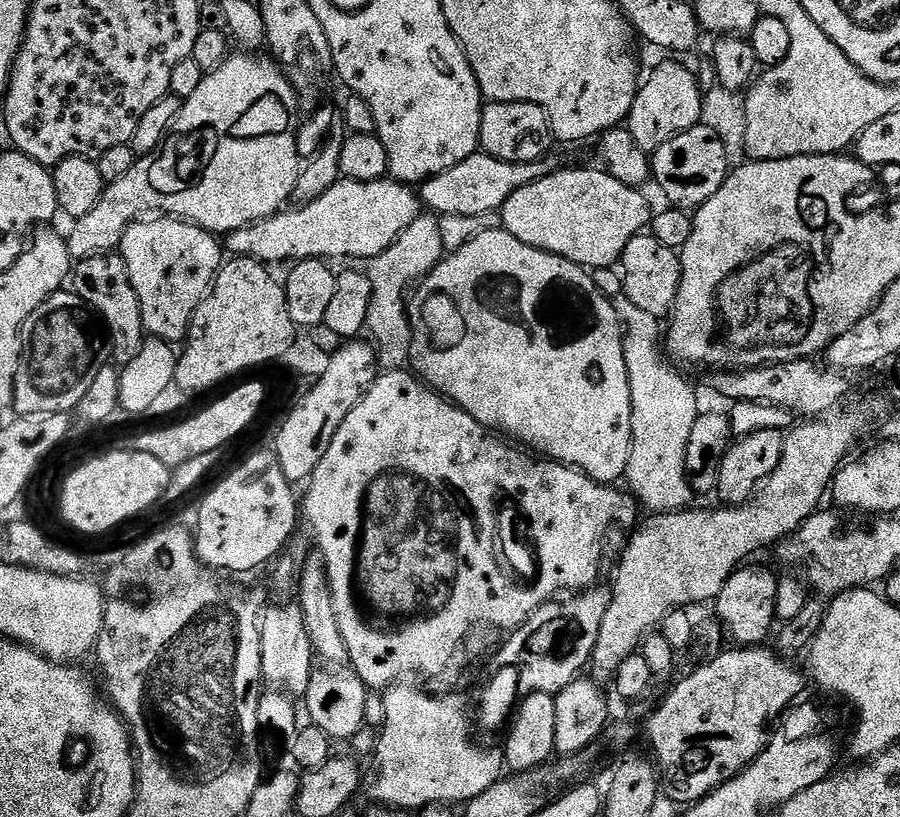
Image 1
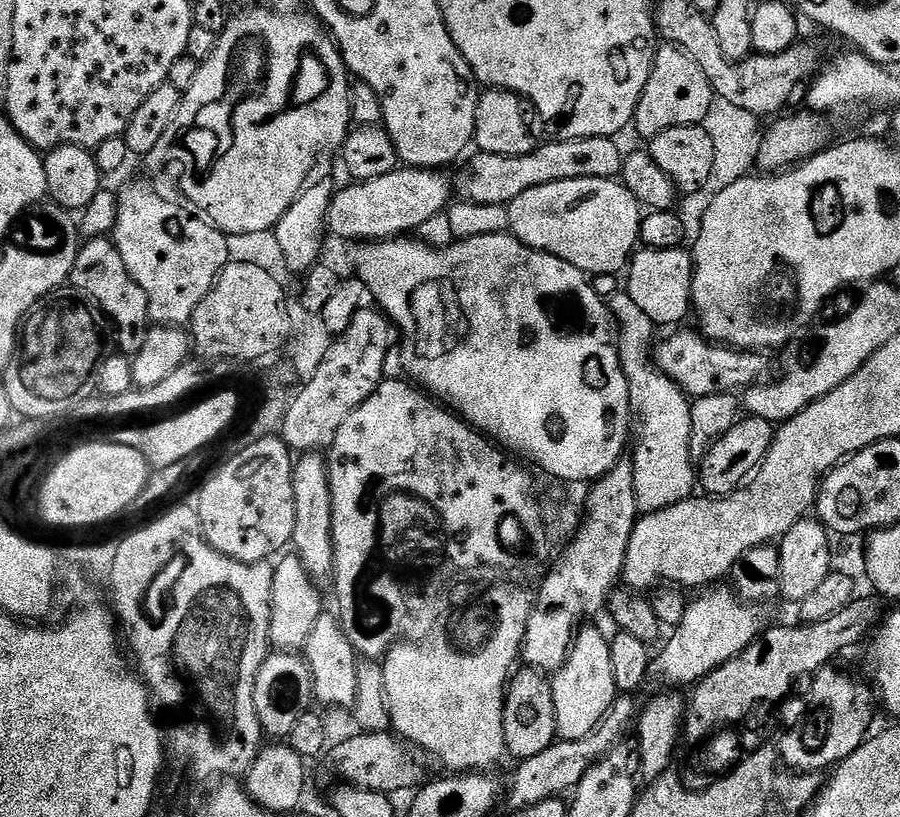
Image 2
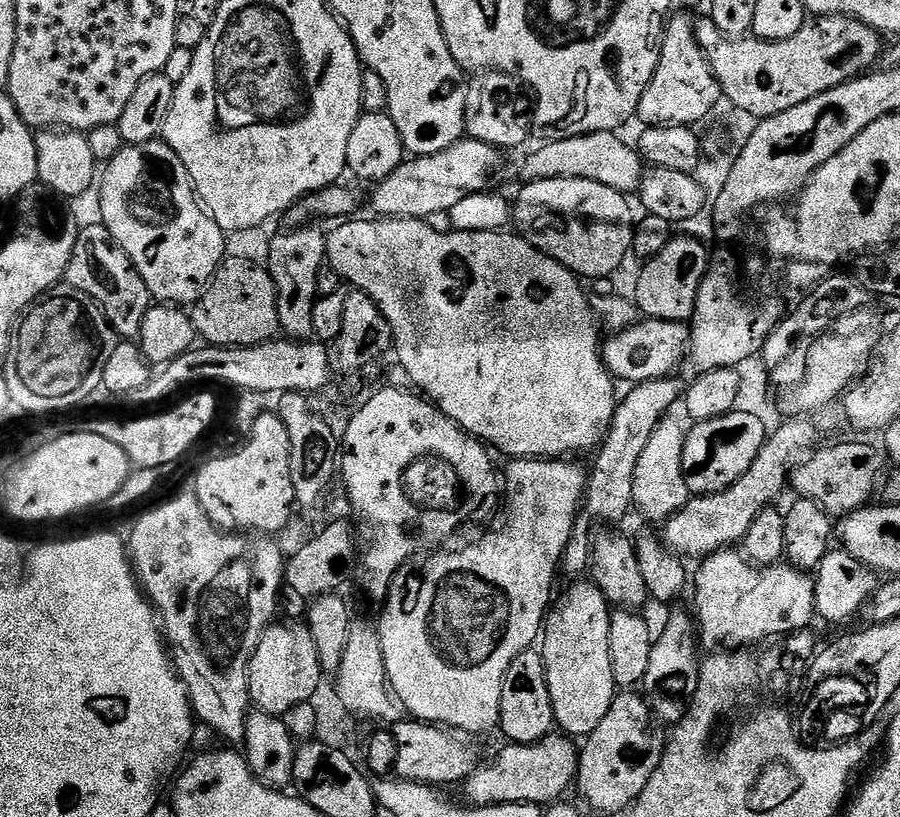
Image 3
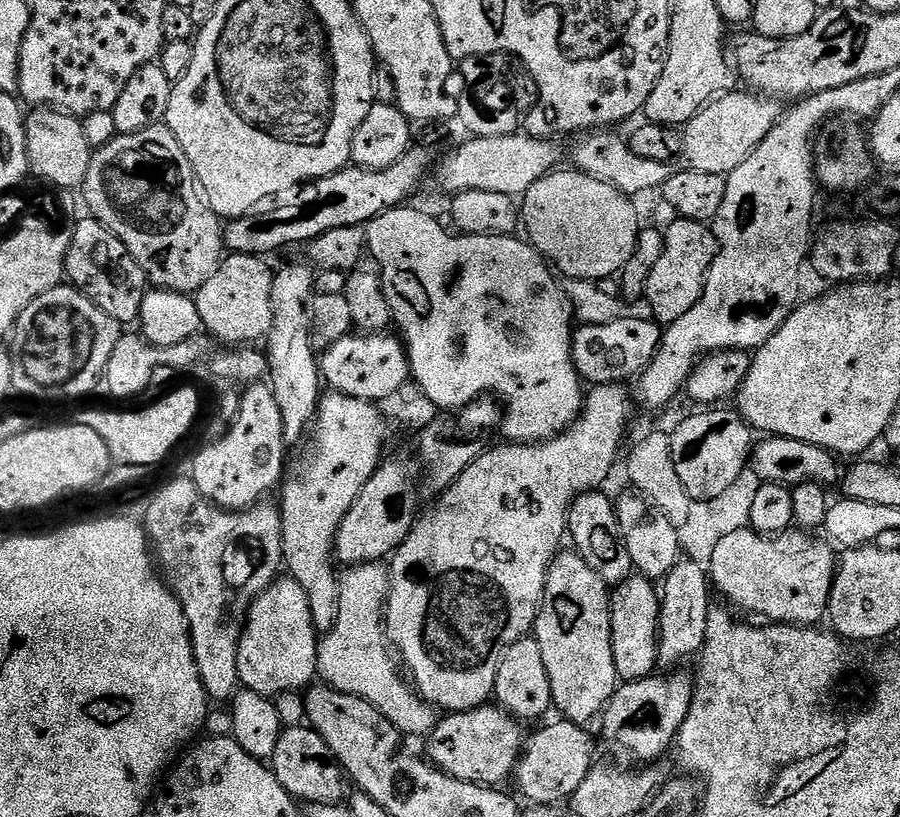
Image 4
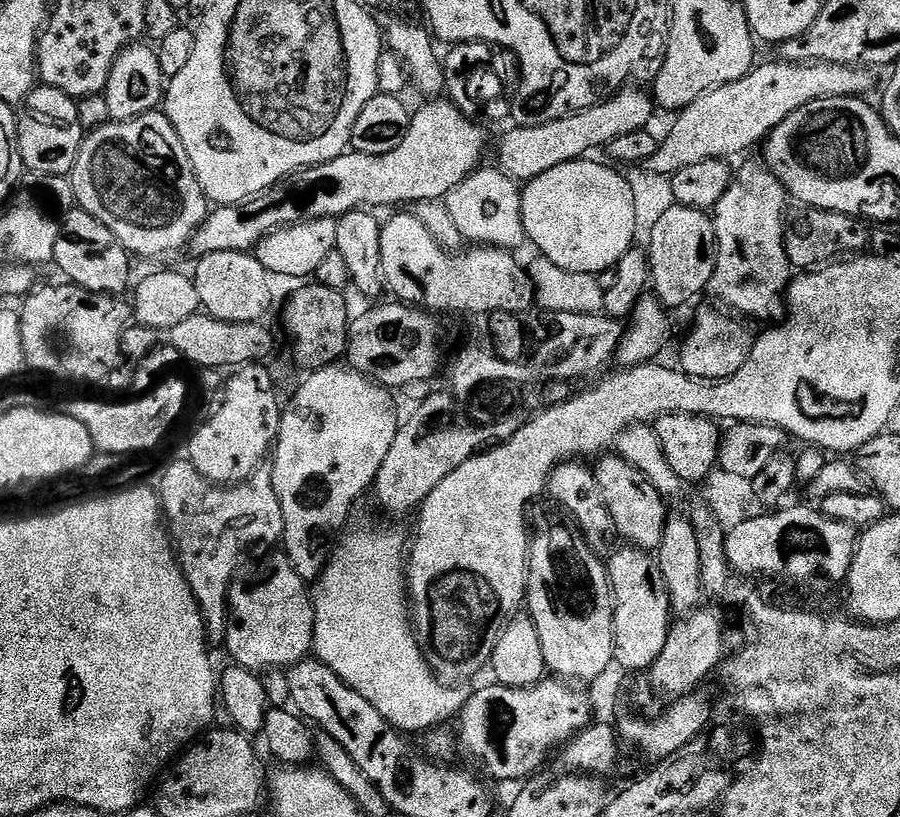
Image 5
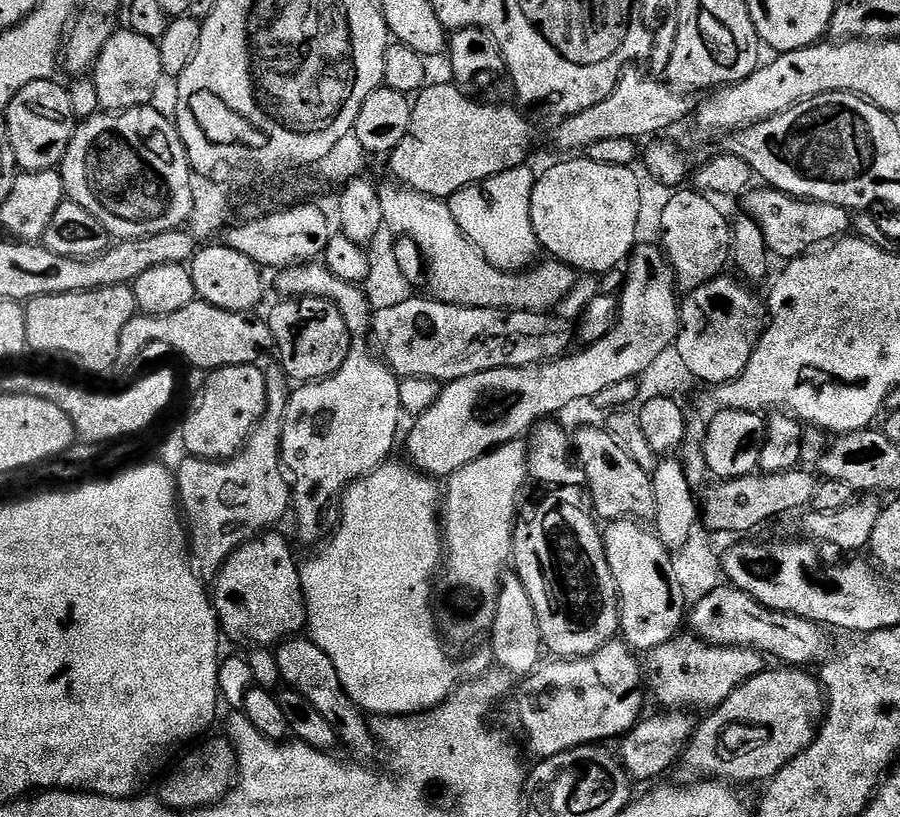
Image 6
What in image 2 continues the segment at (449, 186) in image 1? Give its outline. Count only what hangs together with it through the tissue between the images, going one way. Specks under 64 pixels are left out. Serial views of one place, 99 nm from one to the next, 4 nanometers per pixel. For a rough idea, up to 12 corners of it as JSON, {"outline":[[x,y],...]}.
{"outline":[[607,136],[549,139],[530,154],[477,151],[458,180],[470,204],[505,206],[550,182],[619,177]]}

